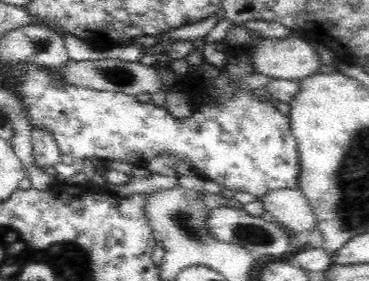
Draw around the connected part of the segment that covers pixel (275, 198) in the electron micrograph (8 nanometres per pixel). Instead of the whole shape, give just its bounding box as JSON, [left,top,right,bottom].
[260,188,319,235]

